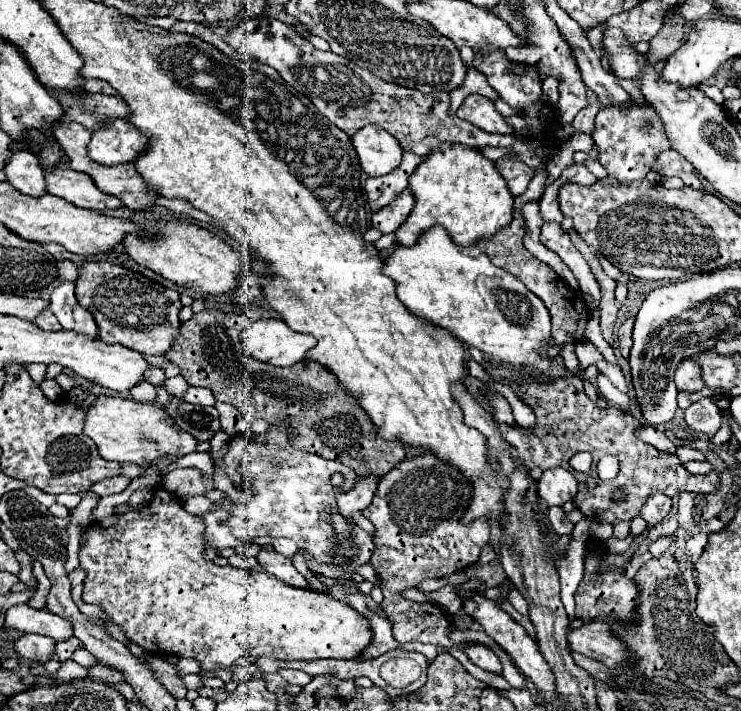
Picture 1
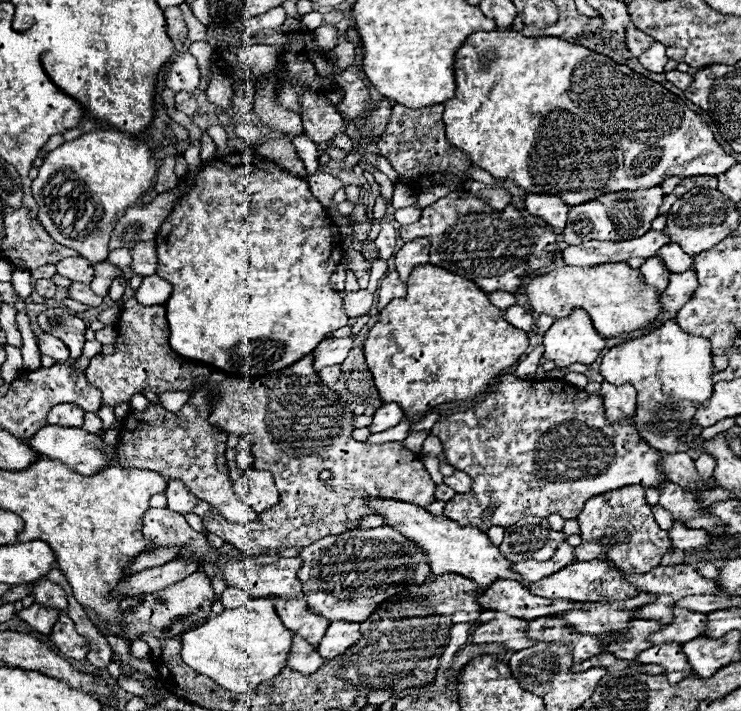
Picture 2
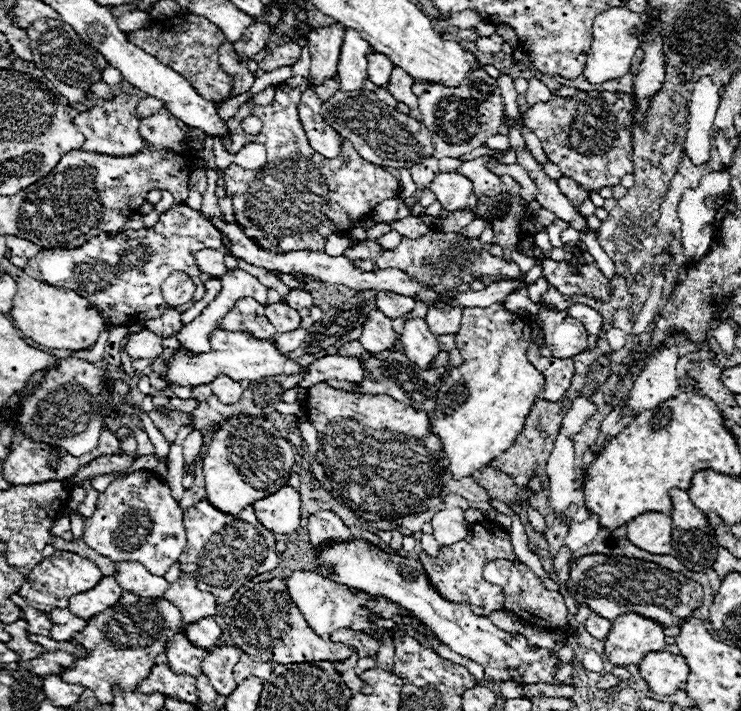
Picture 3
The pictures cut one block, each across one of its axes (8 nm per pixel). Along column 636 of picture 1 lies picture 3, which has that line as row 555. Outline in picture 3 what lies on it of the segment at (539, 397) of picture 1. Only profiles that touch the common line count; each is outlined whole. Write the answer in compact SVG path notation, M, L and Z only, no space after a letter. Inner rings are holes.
M488 520L486 524L474 524L470 528L470 534L464 540L452 546L442 546L438 556L428 556L426 552L420 552L420 562L424 562L424 570L428 570L428 578L432 578L432 584L436 584L436 590L440 590L444 598L452 602L470 604L474 614L484 614L484 616L488 616L494 610L504 608L504 590L500 586L490 584L482 576L482 568L492 558L516 560L510 546L508 532L492 520Z

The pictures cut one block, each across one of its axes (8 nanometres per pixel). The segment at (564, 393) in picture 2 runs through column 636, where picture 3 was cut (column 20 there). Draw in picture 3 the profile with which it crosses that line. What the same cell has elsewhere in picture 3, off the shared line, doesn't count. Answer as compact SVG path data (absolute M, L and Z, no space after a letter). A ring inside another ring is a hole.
M108 428L102 430L96 450L88 452L80 458L72 458L66 450L60 450L58 446L44 446L44 444L32 442L32 440L24 438L24 434L20 430L16 430L14 436L12 436L12 454L4 460L4 478L8 478L8 482L12 482L12 486L42 484L42 482L48 482L48 480L64 480L64 478L76 474L80 470L80 466L86 466L88 462L92 462L92 460L96 460L104 454L114 454L118 448L120 448L120 440Z

